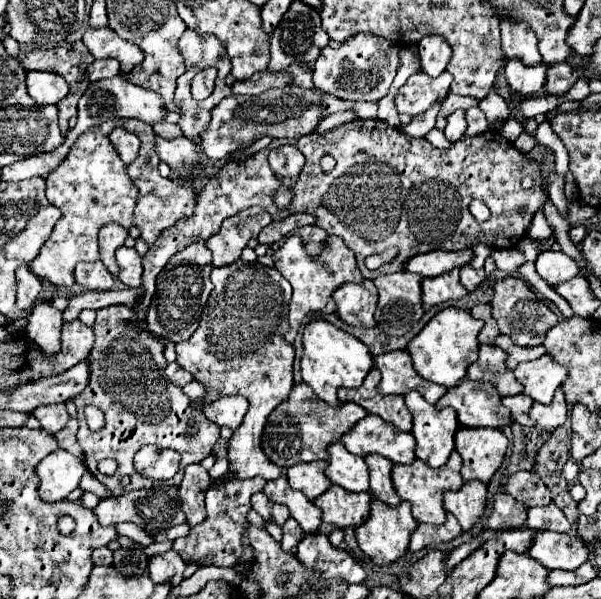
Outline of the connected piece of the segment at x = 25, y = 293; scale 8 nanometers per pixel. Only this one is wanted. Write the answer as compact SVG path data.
M21 264L17 268L17 306L19 308L31 308L41 292L39 278L29 270L27 264Z

